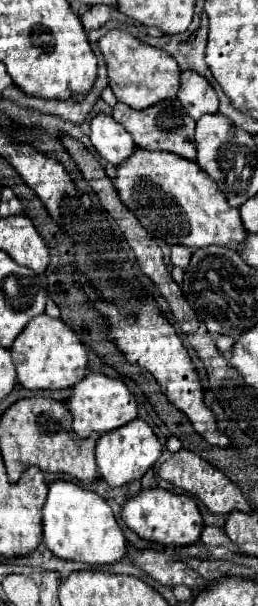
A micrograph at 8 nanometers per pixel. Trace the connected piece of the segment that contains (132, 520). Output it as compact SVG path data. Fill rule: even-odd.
M161 487L141 489L135 497L129 497L123 505L121 519L139 537L163 545L191 545L199 539L203 529L203 519L197 509L197 503L187 495L177 495Z

